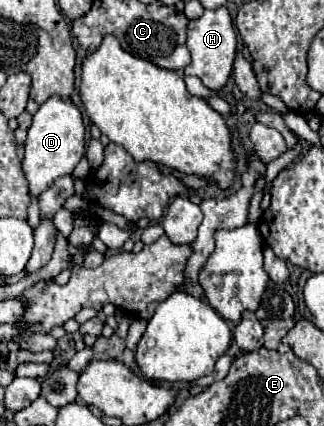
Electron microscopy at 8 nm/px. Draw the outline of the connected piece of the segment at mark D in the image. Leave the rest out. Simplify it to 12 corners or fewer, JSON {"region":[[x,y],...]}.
{"region":[[51,96],[27,132],[31,196],[85,156],[85,124],[71,98]]}

